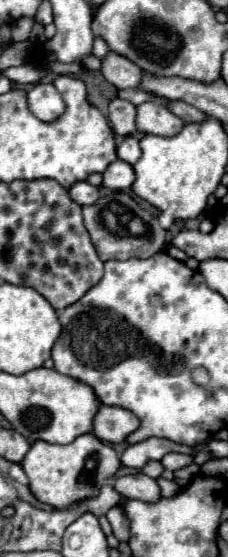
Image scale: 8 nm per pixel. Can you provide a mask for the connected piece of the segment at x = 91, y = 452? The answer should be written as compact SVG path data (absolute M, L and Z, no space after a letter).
M92 433L76 437L68 445L52 445L46 441L36 441L22 461L22 469L30 479L30 491L38 501L48 503L56 509L64 509L80 499L94 497L100 487L116 475L120 459L116 451L96 439Z

